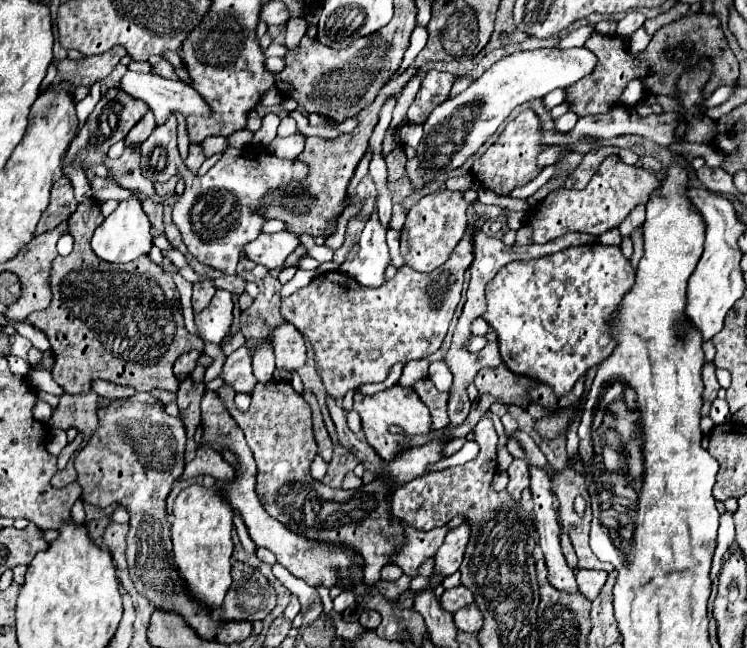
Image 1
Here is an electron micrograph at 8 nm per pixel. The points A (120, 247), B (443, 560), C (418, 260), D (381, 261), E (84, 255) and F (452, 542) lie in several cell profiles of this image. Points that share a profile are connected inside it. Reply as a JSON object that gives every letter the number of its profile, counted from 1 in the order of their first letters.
{"A":1,"B":2,"C":3,"D":4,"E":5,"F":2}

